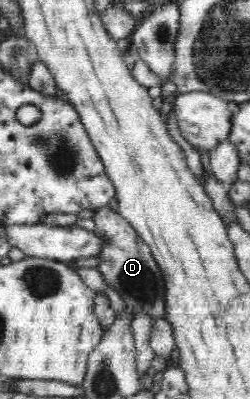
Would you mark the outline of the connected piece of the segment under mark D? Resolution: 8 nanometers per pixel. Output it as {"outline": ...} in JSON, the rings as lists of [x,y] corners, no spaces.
{"outline":[[[108,205],[95,212],[95,232],[103,236],[105,247],[99,252],[97,270],[113,288],[131,313],[145,313],[154,320],[165,319],[165,280],[153,253],[136,234],[130,223]]]}

